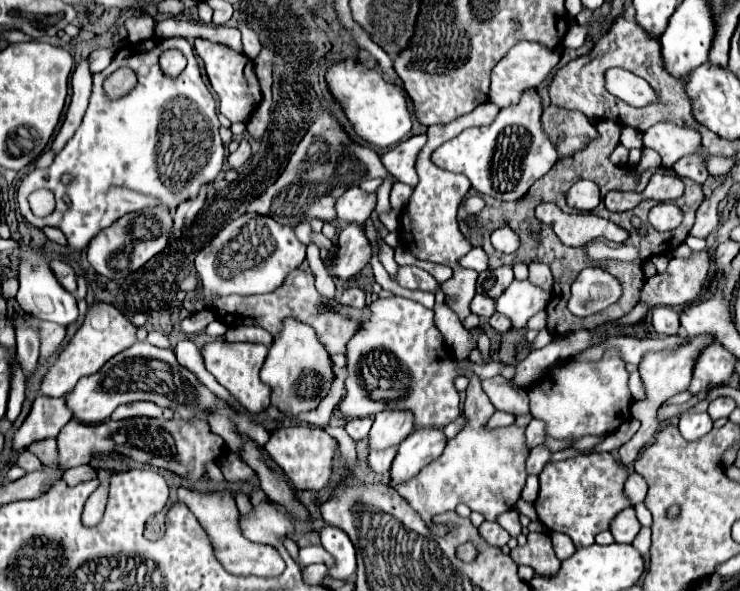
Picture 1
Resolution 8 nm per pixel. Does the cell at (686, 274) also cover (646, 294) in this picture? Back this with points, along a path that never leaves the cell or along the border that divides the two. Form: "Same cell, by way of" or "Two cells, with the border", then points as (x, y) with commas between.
Same cell, by way of (670, 294)

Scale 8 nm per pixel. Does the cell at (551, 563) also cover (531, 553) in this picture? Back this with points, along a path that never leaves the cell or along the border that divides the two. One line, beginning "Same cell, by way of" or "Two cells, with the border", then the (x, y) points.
Same cell, by way of (541, 558)

